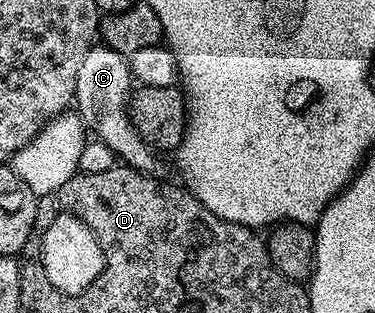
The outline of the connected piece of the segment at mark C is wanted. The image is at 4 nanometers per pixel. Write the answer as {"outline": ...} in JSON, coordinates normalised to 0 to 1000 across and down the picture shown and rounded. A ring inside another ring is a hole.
{"outline":[[[261,137],[237,163],[232,185],[221,185],[221,201],[211,208],[211,249],[200,249],[200,300],[195,304],[200,355],[216,374],[219,399],[235,419],[240,409],[248,419],[240,425],[256,444],[285,454],[285,466],[296,466],[315,514],[331,518],[341,534],[363,537],[371,550],[397,556],[411,546],[405,537],[419,524],[421,489],[365,425],[365,406],[355,399],[355,380],[344,374],[344,326],[357,281],[355,230],[344,217],[336,179],[296,160],[283,141]]]}

